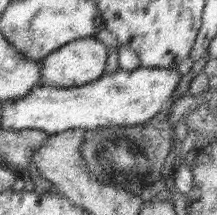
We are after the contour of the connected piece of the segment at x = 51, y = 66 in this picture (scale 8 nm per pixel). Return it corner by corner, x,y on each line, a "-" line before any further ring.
90,35
83,39
75,39
51,52
41,60
40,71
42,82
54,87
75,88
91,84
95,79
106,74
108,50
105,44
95,36

